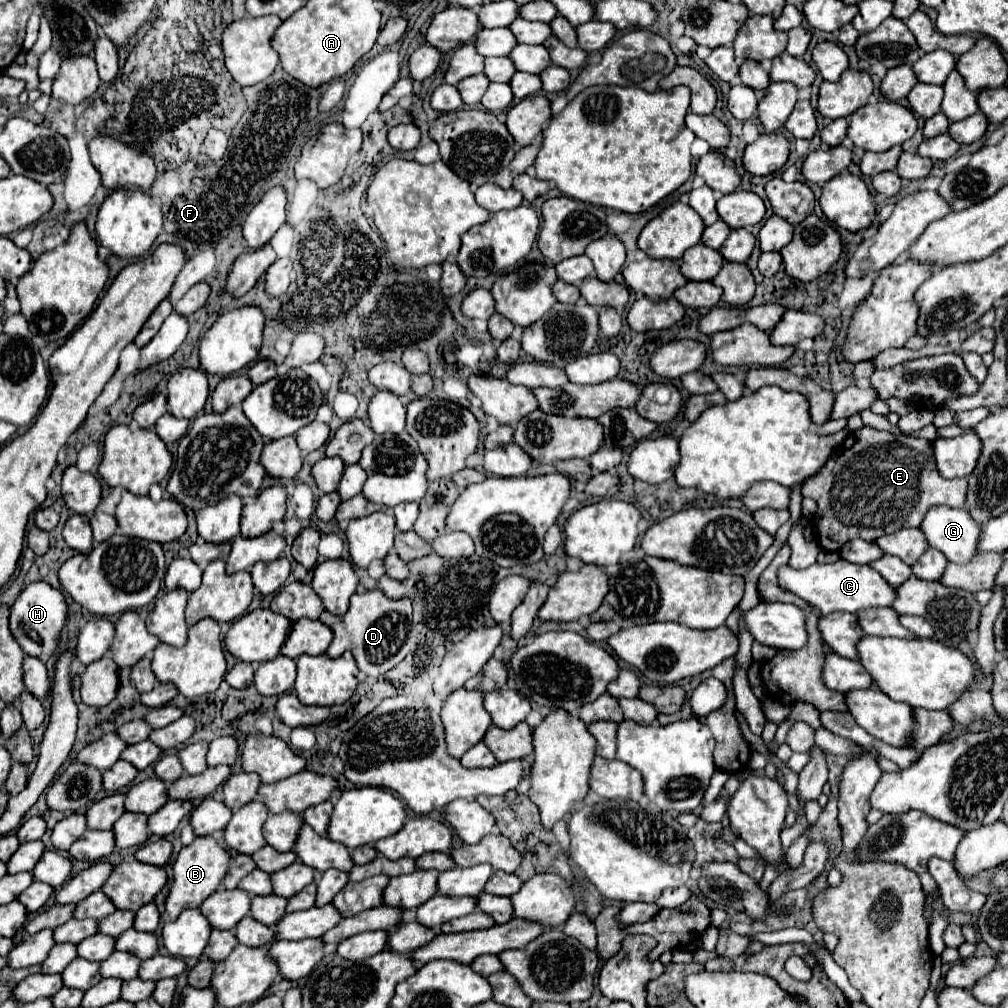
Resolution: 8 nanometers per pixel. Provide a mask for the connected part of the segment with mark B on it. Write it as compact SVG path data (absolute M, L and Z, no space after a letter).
M212 836L196 838L190 846L184 846L172 864L174 878L164 904L168 918L176 920L178 914L186 908L200 908L200 904L218 890L218 886L222 884L222 878L228 872L228 866L230 866L230 854Z

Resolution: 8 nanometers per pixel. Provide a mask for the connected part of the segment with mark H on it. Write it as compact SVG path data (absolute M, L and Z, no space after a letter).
M34 582L34 584L28 584L20 592L20 598L10 606L10 630L26 654L48 660L56 650L58 634L66 620L66 612L68 612L68 606L60 590L50 588L50 584Z

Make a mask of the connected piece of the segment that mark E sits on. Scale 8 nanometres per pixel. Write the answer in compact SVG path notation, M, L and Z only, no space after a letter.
M864 426L856 432L850 432L830 456L820 474L804 482L802 496L816 500L818 510L812 516L812 524L816 530L818 544L822 546L822 550L834 552L834 546L840 548L842 544L854 538L874 542L878 536L892 534L898 528L918 528L922 516L928 512L930 506L944 504L950 508L962 508L966 502L966 478L946 480L938 474L930 440L912 436L892 436L888 432L878 432L874 428Z

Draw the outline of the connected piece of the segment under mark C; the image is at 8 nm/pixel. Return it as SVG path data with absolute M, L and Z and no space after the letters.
M836 560L832 564L812 564L804 570L796 570L788 564L784 564L778 570L778 586L786 592L794 592L814 608L820 608L820 612L826 616L830 612L858 612L862 608L878 608L878 606L890 606L896 590L882 580L882 576L870 568L870 566L858 566L844 560Z

